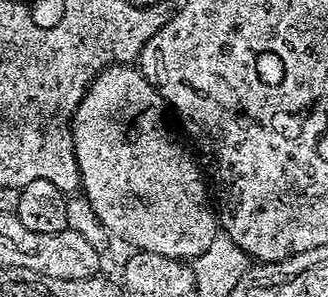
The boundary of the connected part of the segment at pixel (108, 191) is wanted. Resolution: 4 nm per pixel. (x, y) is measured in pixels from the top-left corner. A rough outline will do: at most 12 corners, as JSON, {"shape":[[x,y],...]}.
{"shape":[[134,65],[74,115],[81,188],[131,248],[193,261],[220,224]]}

